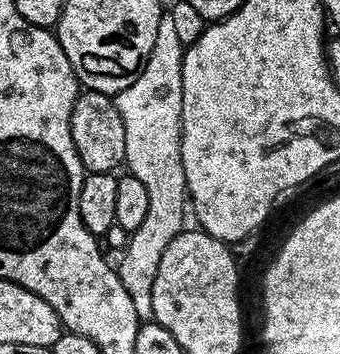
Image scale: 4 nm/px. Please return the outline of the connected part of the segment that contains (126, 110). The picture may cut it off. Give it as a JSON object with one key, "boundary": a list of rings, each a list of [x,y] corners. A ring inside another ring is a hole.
{"boundary":[[[168,16],[161,17],[160,23],[158,24],[158,37],[154,39],[154,49],[151,50],[150,56],[146,60],[146,64],[142,68],[142,72],[138,76],[138,80],[134,80],[134,84],[130,84],[130,88],[126,88],[122,92],[118,92],[114,95],[114,101],[116,107],[118,108],[118,112],[122,116],[122,124],[126,124],[126,156],[124,157],[124,166],[126,167],[127,173],[133,174],[134,176],[138,176],[138,180],[142,185],[146,187],[146,193],[150,195],[146,200],[146,216],[142,219],[142,224],[137,228],[137,230],[131,231],[130,237],[132,238],[128,242],[128,254],[124,254],[120,258],[120,262],[118,261],[118,273],[120,275],[120,279],[122,280],[122,288],[126,288],[126,292],[130,295],[130,300],[134,304],[134,312],[138,312],[138,316],[140,317],[141,323],[153,321],[152,317],[152,305],[154,304],[154,276],[158,276],[158,264],[162,261],[162,252],[166,252],[166,248],[170,245],[170,240],[174,240],[174,236],[178,236],[181,230],[185,229],[186,222],[184,222],[184,210],[186,214],[186,207],[189,205],[190,199],[188,196],[188,185],[186,184],[186,172],[182,168],[182,152],[180,151],[180,117],[182,116],[182,64],[184,63],[184,52],[186,49],[186,42],[183,42],[180,39],[180,30],[176,27],[176,22],[172,18],[168,18]]]}

